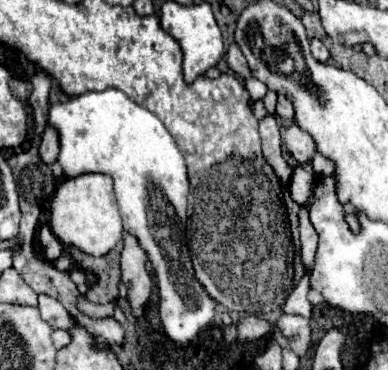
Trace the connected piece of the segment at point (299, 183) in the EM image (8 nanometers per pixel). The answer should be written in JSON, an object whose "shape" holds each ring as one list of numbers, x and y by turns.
{"shape":[[296,166,294,174,290,178,290,194,292,200,298,204,306,204,312,196,312,186,314,186,316,178,304,168,304,166]]}

